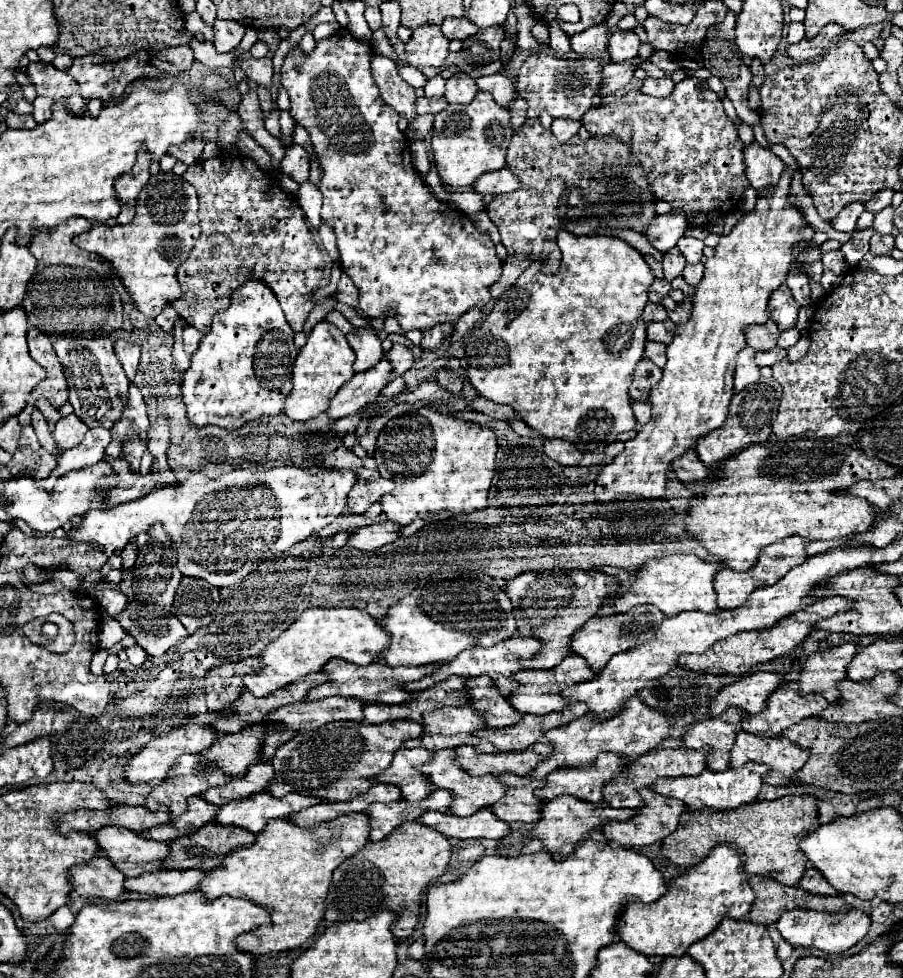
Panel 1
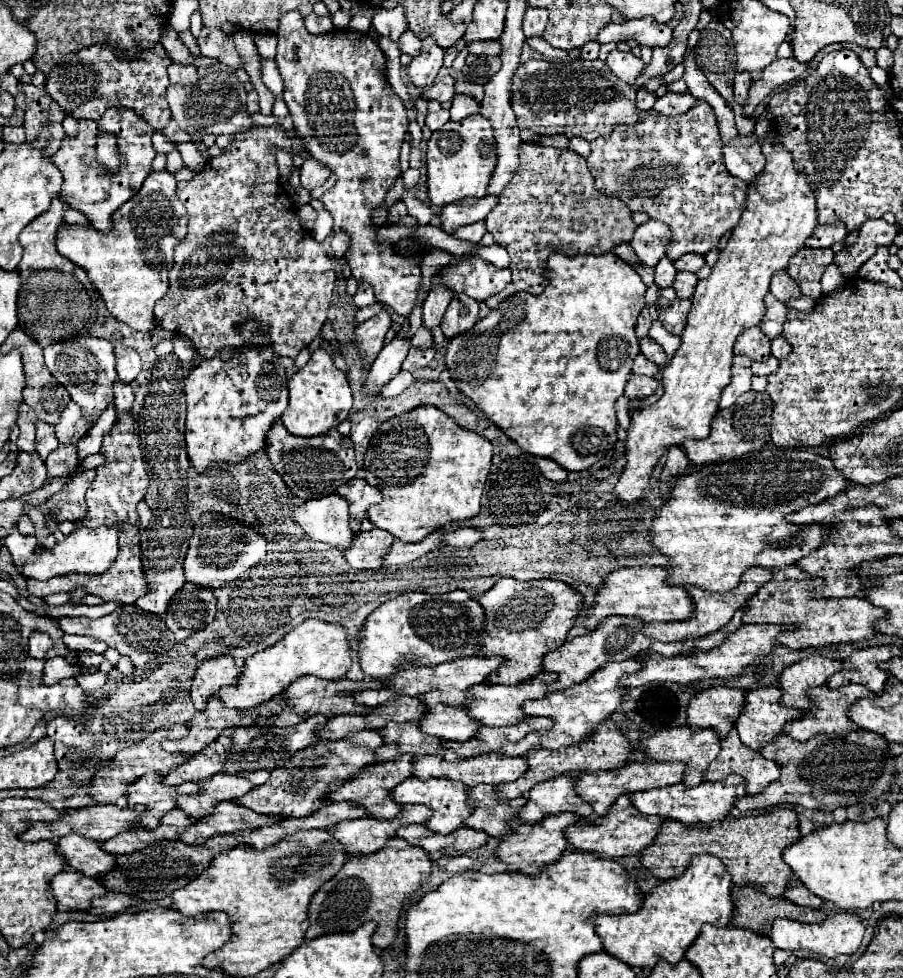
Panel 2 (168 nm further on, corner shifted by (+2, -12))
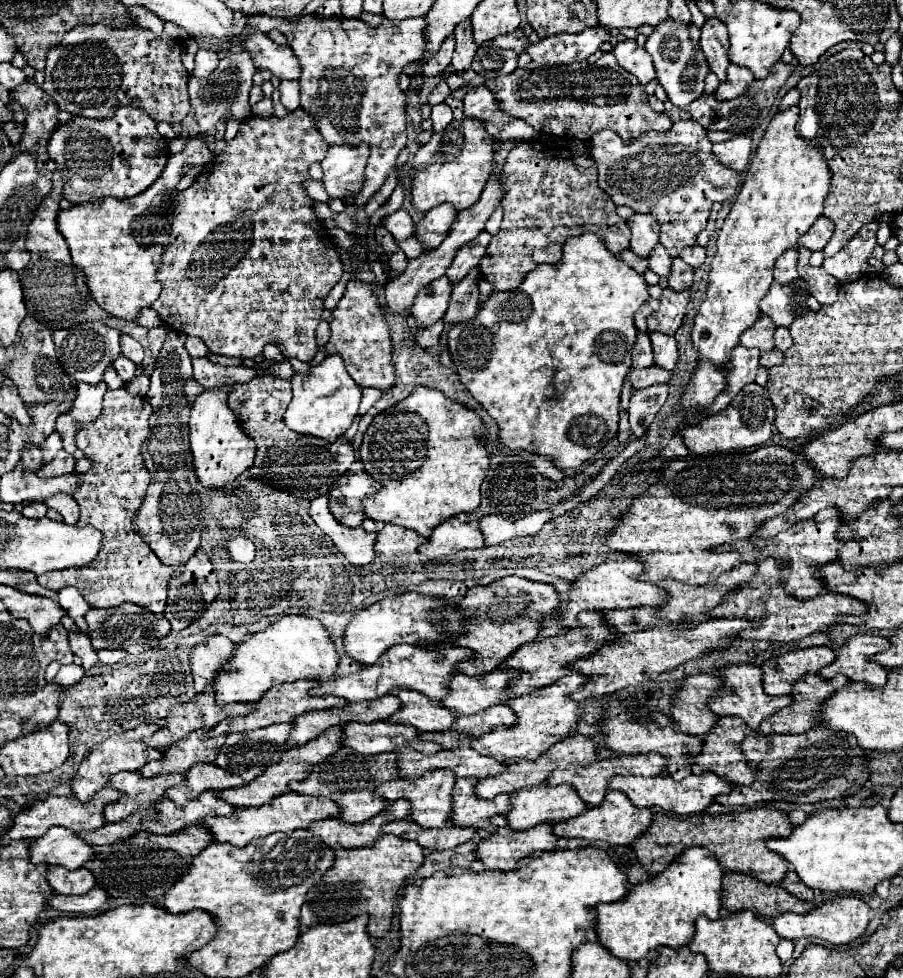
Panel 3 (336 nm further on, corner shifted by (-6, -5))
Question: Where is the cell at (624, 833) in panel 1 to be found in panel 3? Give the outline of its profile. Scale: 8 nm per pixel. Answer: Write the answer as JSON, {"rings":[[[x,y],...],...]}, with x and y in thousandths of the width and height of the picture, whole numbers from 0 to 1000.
{"rings":[[[674,808],[670,818],[663,824],[652,826],[650,830],[646,830],[639,836],[630,836],[626,840],[615,843],[612,851],[619,857],[650,857],[654,861],[672,861],[672,863],[694,865],[701,859],[705,859],[710,853],[714,853],[719,849],[721,840],[723,840],[723,832],[719,826],[705,826],[703,822],[699,822],[699,818],[690,810]]]}

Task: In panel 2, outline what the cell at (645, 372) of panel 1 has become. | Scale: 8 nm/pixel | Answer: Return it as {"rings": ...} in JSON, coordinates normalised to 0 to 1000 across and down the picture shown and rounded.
{"rings":[[[699,383],[697,392],[692,394],[692,404],[697,408],[714,408],[719,404],[725,402],[728,398],[728,388],[723,385],[714,385],[714,383]]]}

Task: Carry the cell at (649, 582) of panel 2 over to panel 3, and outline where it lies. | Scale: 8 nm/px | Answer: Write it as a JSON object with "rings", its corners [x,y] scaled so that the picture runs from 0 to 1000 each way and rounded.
{"rings":[[[697,571],[697,573],[672,573],[666,579],[643,587],[643,591],[632,601],[632,609],[621,638],[628,642],[637,642],[641,626],[648,624],[652,626],[652,624],[683,624],[683,622],[708,622],[708,620],[721,620],[721,622],[736,620],[741,607],[734,601],[728,601],[725,597],[712,595],[710,585],[712,585],[710,573]]]}

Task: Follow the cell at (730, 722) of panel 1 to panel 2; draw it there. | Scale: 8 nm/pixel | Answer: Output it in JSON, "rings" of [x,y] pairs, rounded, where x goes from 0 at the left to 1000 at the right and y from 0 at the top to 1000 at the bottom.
{"rings":[[[745,743],[745,747],[728,747],[723,752],[717,752],[714,756],[708,758],[708,766],[721,778],[754,778],[754,780],[759,780],[761,786],[759,786],[756,801],[767,805],[767,803],[774,803],[779,799],[781,786],[794,774],[796,754],[794,754],[794,749],[790,745],[765,747],[763,743]]]}

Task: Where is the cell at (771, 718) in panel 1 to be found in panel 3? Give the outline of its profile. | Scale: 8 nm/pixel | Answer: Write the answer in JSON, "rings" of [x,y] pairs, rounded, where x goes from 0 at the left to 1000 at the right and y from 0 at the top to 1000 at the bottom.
{"rings":[[[814,679],[814,681],[807,681],[807,683],[798,683],[796,691],[801,695],[801,701],[796,708],[792,708],[787,714],[785,714],[785,724],[792,728],[792,730],[798,730],[798,732],[818,732],[827,738],[827,742],[838,748],[841,746],[841,740],[856,732],[858,728],[863,728],[865,724],[869,722],[876,722],[878,720],[878,714],[876,712],[852,712],[847,710],[845,706],[845,697],[843,697],[843,683],[836,681],[836,679]]]}

